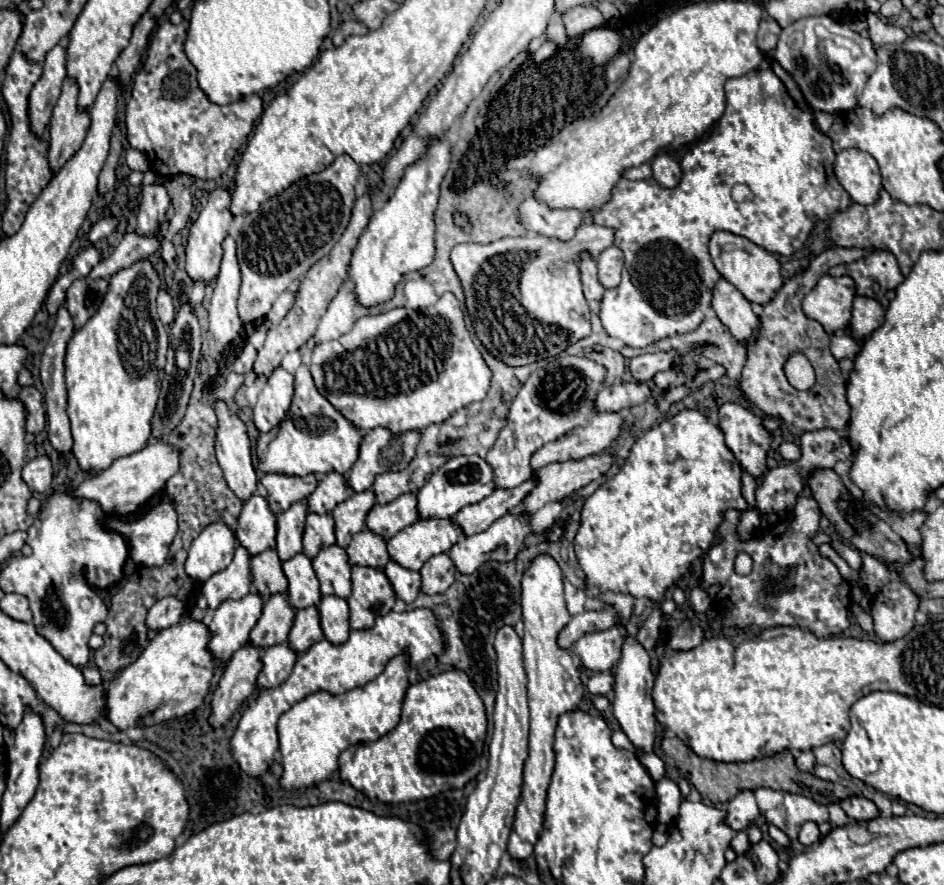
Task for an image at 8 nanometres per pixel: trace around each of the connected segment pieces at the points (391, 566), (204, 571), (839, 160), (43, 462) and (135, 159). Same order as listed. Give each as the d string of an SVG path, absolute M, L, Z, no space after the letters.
M390 560L384 568L384 574L386 574L386 578L390 580L390 584L394 588L396 598L404 600L406 604L412 604L416 600L416 596L420 592L420 574L418 572L402 568L400 564Z
M210 524L192 542L184 570L192 580L206 582L212 574L222 572L232 562L234 548L234 532L224 524Z
M848 148L836 154L834 174L850 198L858 204L874 204L882 188L878 162L862 150Z
M38 456L38 458L30 460L22 470L26 484L36 494L44 494L44 492L50 490L52 474L54 474L54 468L52 468L52 462L50 462L48 456Z
M128 148L126 152L126 162L132 170L140 170L140 172L146 172L148 170L148 160L144 156L144 152L136 150L136 148Z

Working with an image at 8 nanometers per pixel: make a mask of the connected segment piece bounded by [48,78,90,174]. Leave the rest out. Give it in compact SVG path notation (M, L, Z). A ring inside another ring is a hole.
M66 78L48 126L50 128L48 166L54 174L78 152L90 126L88 114L78 112L76 98L78 98L76 82L72 78Z

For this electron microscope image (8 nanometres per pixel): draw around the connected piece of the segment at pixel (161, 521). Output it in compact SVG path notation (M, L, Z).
M158 504L146 516L132 522L112 516L106 524L128 540L132 560L138 566L162 566L178 532L176 512L170 504Z

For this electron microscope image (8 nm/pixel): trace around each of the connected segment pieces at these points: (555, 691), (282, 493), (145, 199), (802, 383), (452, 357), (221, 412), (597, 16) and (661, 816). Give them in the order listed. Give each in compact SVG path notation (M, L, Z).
M538 554L530 566L526 568L524 576L522 576L522 618L524 618L524 668L526 668L526 676L528 676L528 706L530 706L530 754L528 760L524 762L524 786L522 786L522 796L520 796L520 804L516 810L516 822L514 822L514 832L510 834L510 842L508 842L508 854L512 856L512 860L528 860L534 852L534 844L540 838L542 832L542 820L544 820L544 810L546 810L546 790L552 778L552 770L554 770L554 730L556 730L556 722L560 718L560 714L570 712L582 698L584 698L584 684L580 680L580 660L576 656L572 656L570 650L562 650L556 644L558 632L568 624L570 620L570 612L566 610L566 602L564 602L564 586L562 586L562 570L558 566L558 562L548 556L548 554Z
M264 474L262 476L262 486L268 490L268 506L274 514L288 510L292 504L306 500L314 488L316 488L316 478L310 476L286 476L286 474Z
M164 184L142 186L136 232L144 232L144 234L156 232L156 224L160 224L160 220L164 220L168 208L170 208L170 196L168 196Z
M792 354L784 368L788 382L798 390L808 390L814 386L814 368L804 354Z
M448 292L444 296L440 296L440 300L426 308L426 310L410 310L410 308L394 308L386 314L378 314L378 316L364 316L360 318L354 328L348 332L348 334L342 334L338 340L332 340L332 342L324 342L324 344L318 344L314 354L312 354L312 360L310 360L310 372L312 372L312 378L314 378L314 384L318 388L318 392L350 422L354 424L358 430L368 430L368 428L388 428L392 434L404 434L408 430L424 430L426 426L430 424L442 424L452 412L460 410L460 408L466 408L470 406L472 402L480 402L484 400L488 388L490 388L490 378L492 378L492 372L490 368L484 364L484 358L482 354L478 352L478 348L474 346L472 338L470 338L470 332L466 328L466 322L464 322L464 316L462 316L462 310L458 306L458 300Z
M216 402L214 410L218 414L218 424L220 424L218 436L216 436L216 458L220 462L224 478L228 482L228 486L232 488L232 492L242 502L246 502L256 492L256 486L258 486L258 478L256 478L256 472L254 472L254 466L252 466L252 452L250 452L250 440L248 440L248 434L246 434L246 426L232 412L232 408L226 402Z
M576 6L562 16L562 22L564 22L566 34L570 38L582 36L584 32L588 32L592 28L606 24L606 20L602 18L602 14L598 12L596 6Z
M668 776L656 782L656 806L658 806L658 822L670 824L678 816L678 806L682 802L678 784Z

